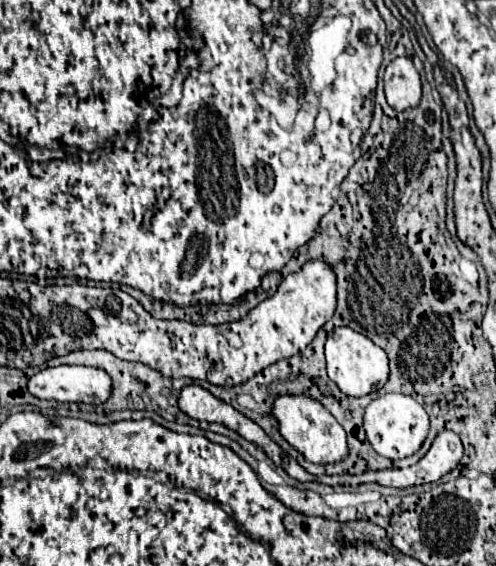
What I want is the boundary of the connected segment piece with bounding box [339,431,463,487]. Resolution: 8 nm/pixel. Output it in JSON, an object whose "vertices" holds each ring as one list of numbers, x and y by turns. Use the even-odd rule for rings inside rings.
{"vertices":[[441,431,431,449,427,451,425,457,421,457,415,465,407,467,407,469,381,469,381,471,365,471,361,475,349,475,349,473,343,473,339,475,339,485,347,485,351,483,351,479,355,483,369,483,369,481,375,481,379,485,387,485,387,487,411,487,411,485,421,485,421,483,431,483,431,481,437,481,439,477,443,477,445,473,449,473,457,463,459,459,463,457,463,445,461,445,461,439,457,433,453,431]]}

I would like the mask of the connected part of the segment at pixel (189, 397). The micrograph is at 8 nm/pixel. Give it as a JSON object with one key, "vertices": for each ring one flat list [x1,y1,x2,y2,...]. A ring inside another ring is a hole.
{"vertices":[[189,385,183,387,181,395,179,395,179,409,189,415,191,419,197,421,215,421,215,423,223,423,225,427,237,431,243,439,255,443,257,447,261,447,275,465,283,465,281,459,281,447,269,439,269,435,257,425,253,423,249,417,241,415,237,409,233,409,231,405,223,403,221,399,213,397,209,391,205,391,199,385]]}

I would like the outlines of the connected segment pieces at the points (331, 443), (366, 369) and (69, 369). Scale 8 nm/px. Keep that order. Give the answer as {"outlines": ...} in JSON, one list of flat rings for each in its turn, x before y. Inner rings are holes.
{"outlines":[[[277,395,273,401,273,417,279,423,279,433,311,463,335,463,345,457,347,439,337,419,309,395]],[[339,327,333,333,329,333,325,343,325,357,327,357,327,373,329,379,351,397,367,395,379,387,383,387,389,379,389,359,387,353,377,347,369,337,355,333,349,327]],[[59,365,59,367,47,367,35,373,27,381,27,389,37,399,53,399,59,403,103,403,109,397,111,379,103,369,97,367,83,367,83,365]]]}

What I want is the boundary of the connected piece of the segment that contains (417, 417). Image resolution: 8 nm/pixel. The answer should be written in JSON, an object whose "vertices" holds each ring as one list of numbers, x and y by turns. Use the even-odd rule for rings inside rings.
{"vertices":[[389,393,389,395,377,397,375,401,367,405,365,431,367,431,369,443,373,445,377,453,389,459,403,459,403,457,413,455,425,441,427,431,429,431,429,417,425,409,413,397]]}

